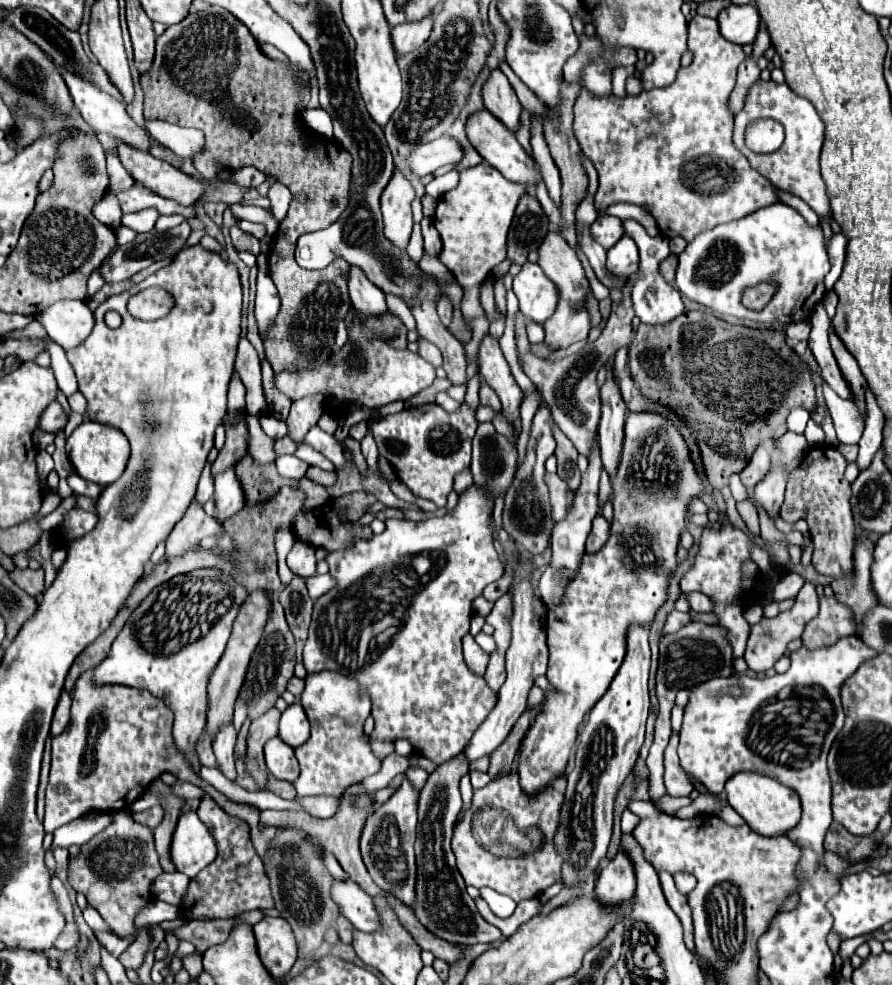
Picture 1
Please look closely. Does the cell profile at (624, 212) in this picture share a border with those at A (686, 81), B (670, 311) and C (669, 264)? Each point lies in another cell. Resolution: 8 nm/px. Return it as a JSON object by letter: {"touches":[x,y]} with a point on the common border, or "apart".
{"A":{"touches":[625,202]},"B":{"touches":[642,226]},"C":"apart"}

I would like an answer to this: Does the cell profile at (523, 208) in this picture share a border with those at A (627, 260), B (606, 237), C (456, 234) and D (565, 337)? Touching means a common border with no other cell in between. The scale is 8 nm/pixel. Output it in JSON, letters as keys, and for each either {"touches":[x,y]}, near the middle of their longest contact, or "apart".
{"A":"apart","B":"apart","C":{"touches":[511,223]},"D":{"touches":[544,238]}}

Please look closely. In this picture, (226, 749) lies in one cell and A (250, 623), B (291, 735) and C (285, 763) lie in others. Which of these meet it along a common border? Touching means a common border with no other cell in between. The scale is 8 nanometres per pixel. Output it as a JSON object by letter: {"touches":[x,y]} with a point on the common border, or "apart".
{"A":{"touches":[221,725]},"B":"apart","C":"apart"}

